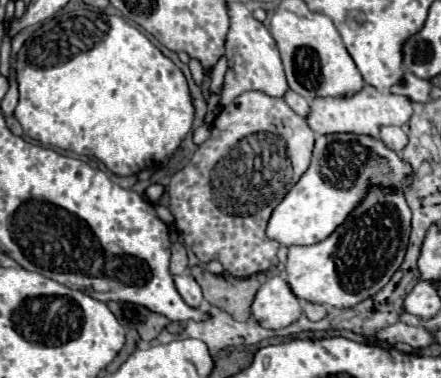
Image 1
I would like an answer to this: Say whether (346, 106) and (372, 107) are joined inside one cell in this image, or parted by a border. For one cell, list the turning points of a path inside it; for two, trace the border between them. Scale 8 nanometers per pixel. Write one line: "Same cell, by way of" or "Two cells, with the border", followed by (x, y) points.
Same cell, by way of (360, 103)

